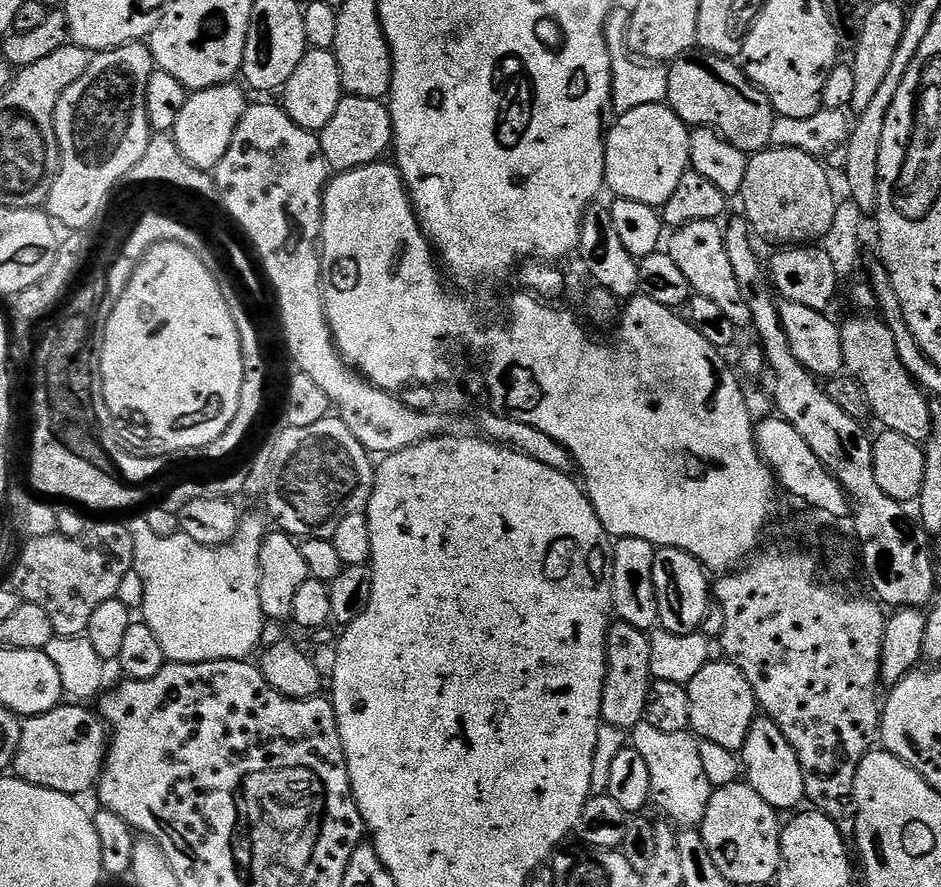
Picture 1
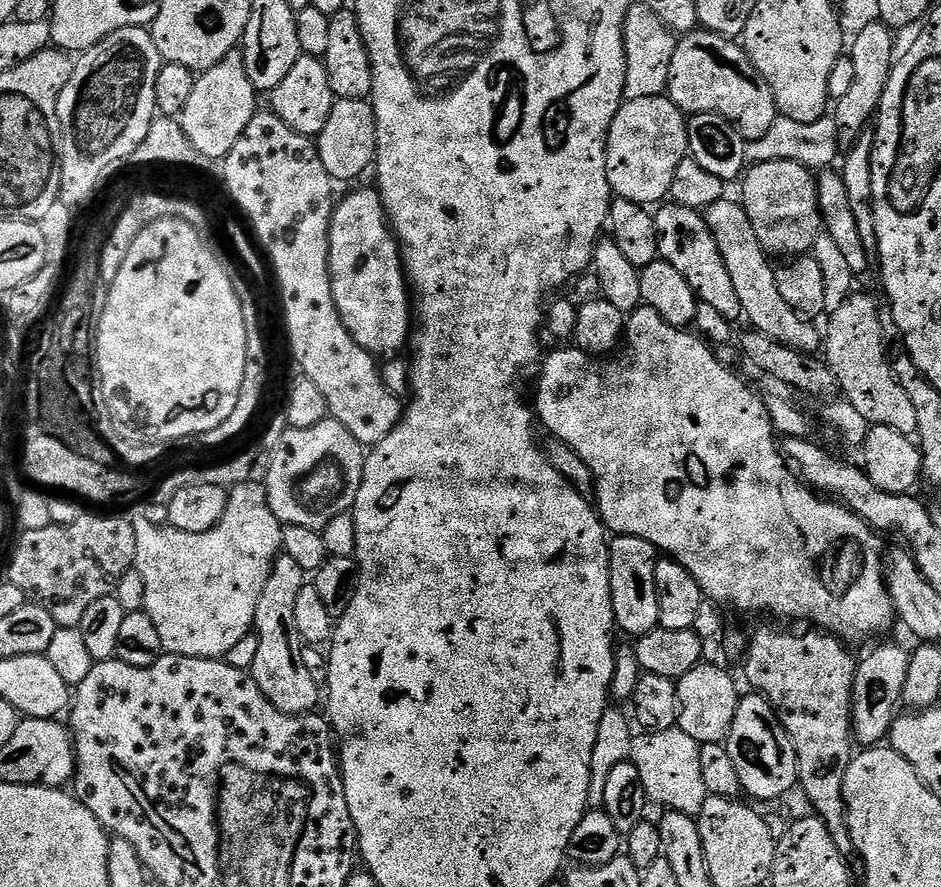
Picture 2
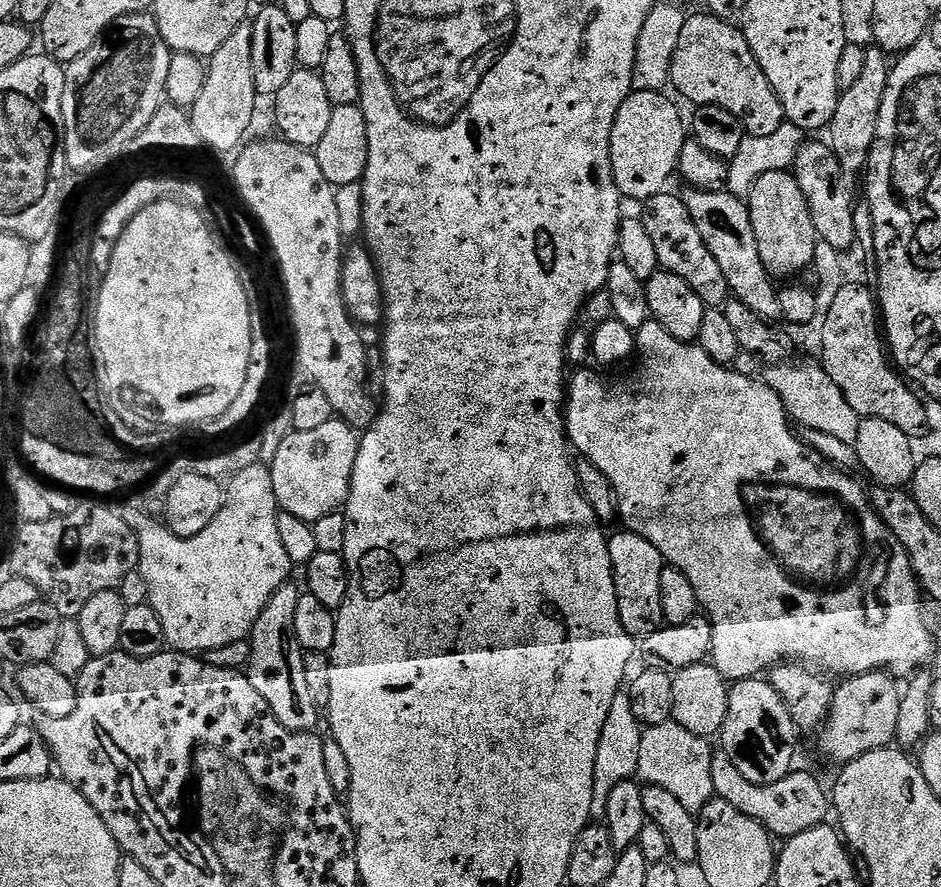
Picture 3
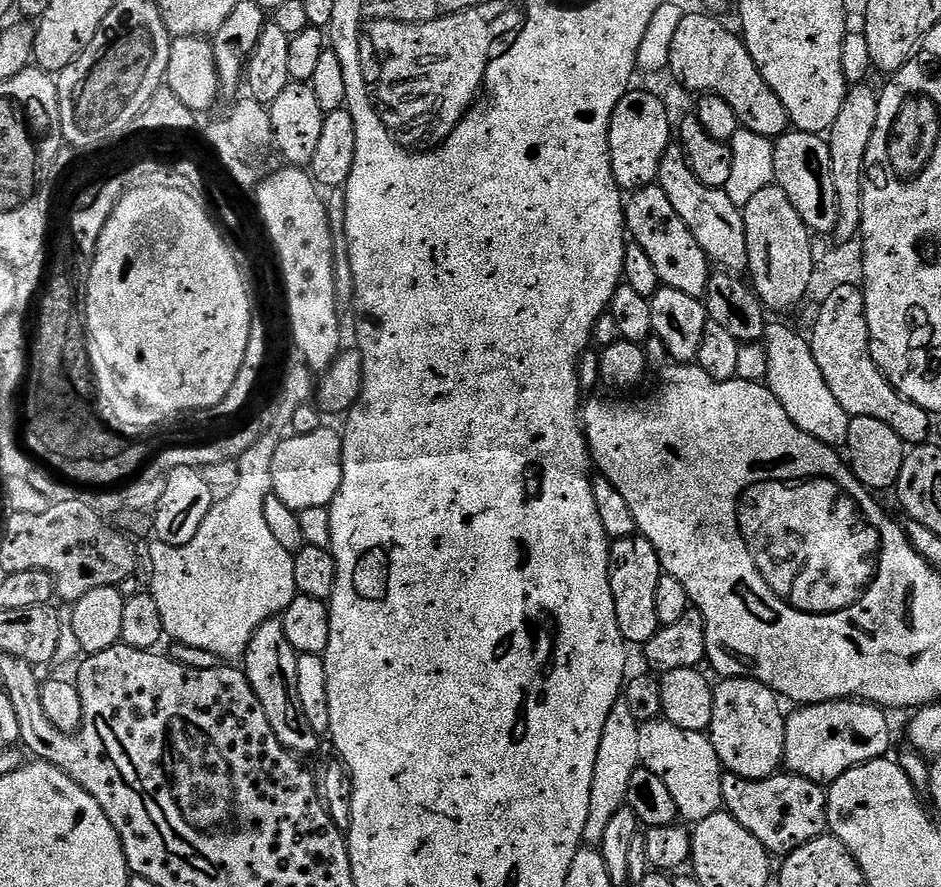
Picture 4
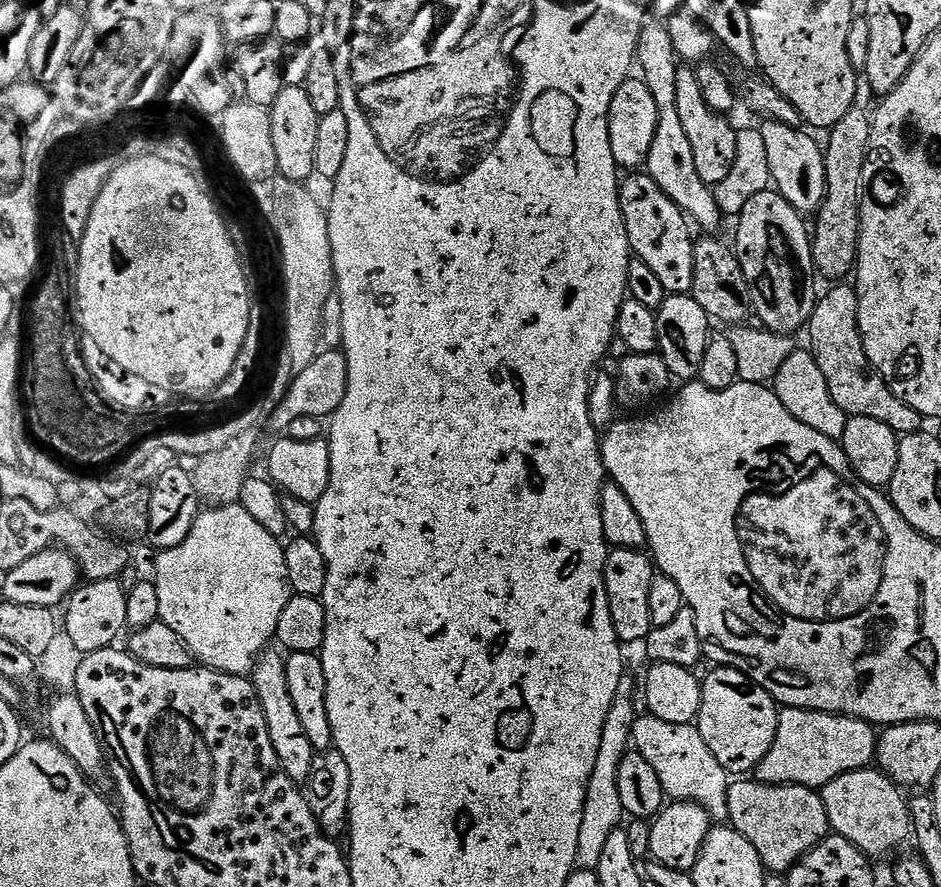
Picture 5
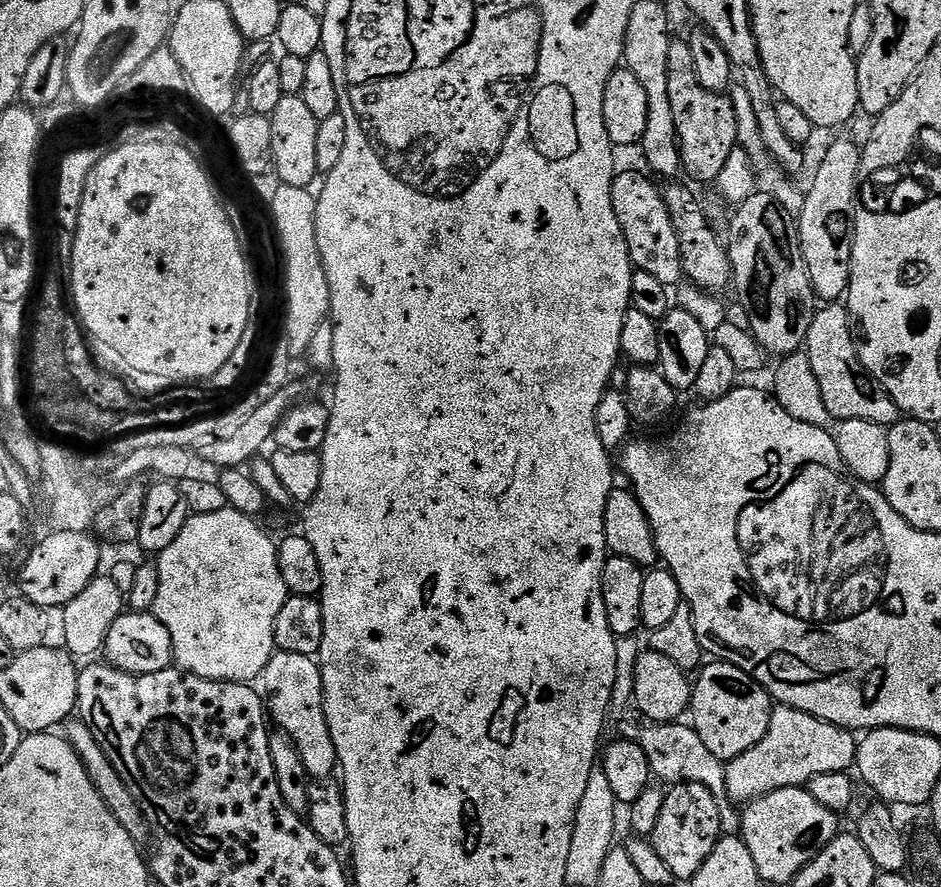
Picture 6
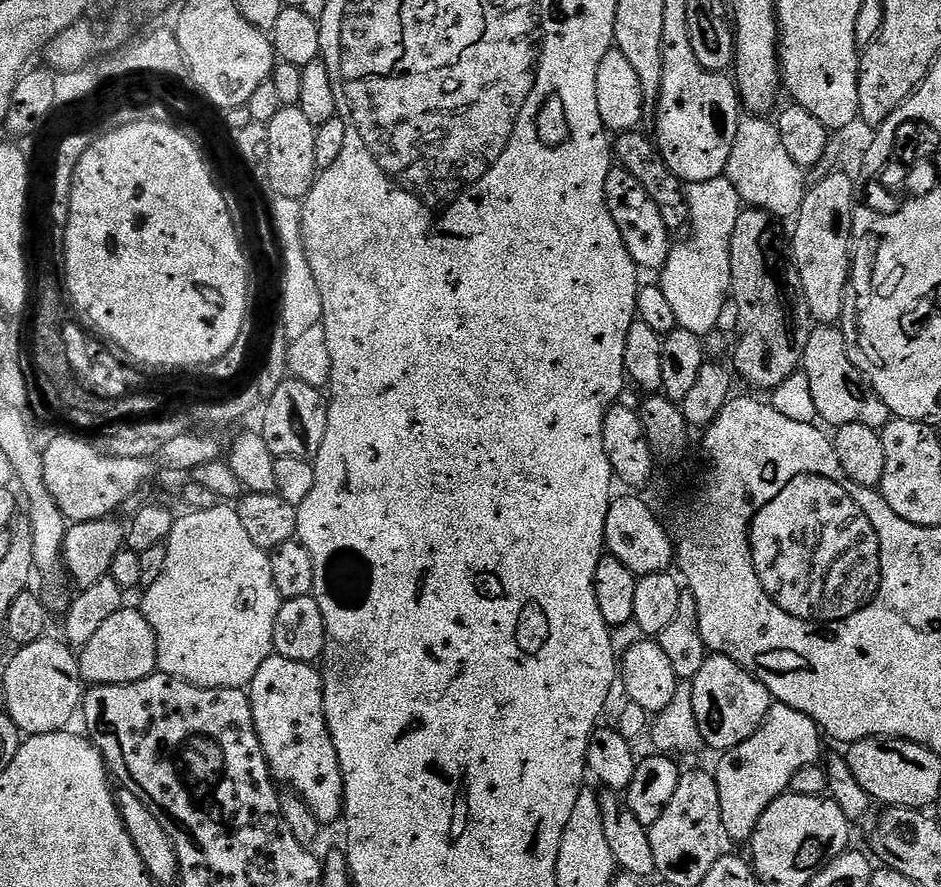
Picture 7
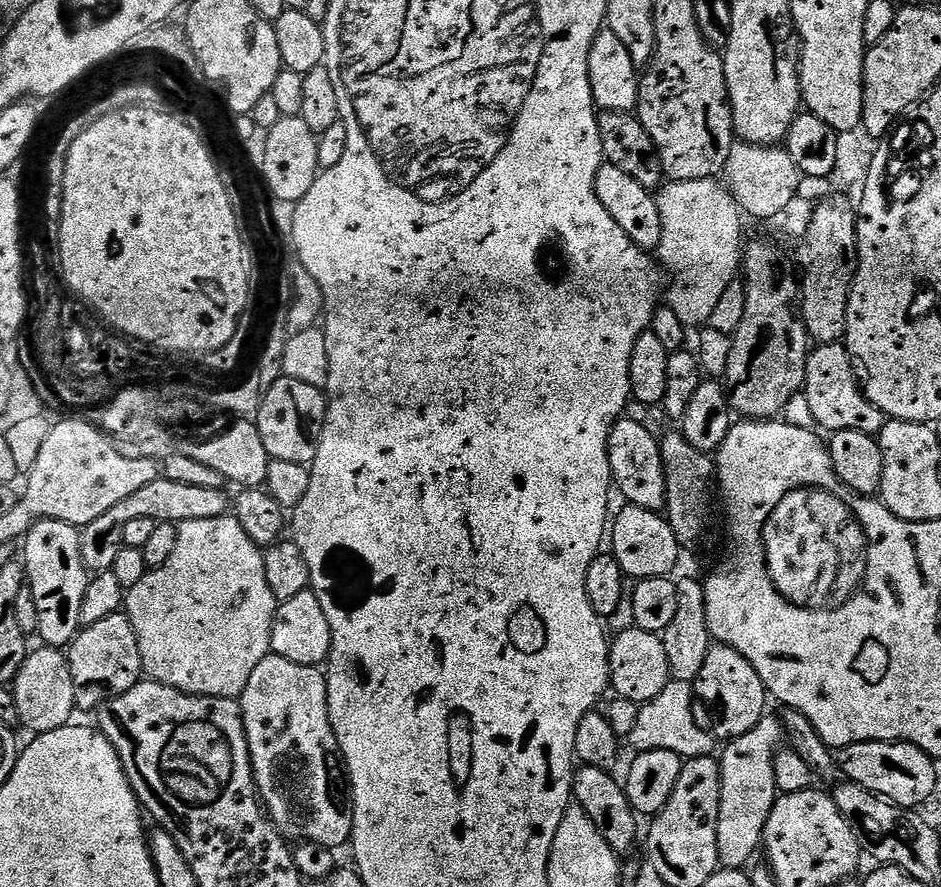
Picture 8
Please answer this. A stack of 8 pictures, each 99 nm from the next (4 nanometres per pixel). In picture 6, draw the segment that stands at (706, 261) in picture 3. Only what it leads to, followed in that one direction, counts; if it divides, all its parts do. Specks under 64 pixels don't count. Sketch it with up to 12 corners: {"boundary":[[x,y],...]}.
{"boundary":[[617,171],[614,214],[633,269],[676,286],[685,279],[663,191]]}

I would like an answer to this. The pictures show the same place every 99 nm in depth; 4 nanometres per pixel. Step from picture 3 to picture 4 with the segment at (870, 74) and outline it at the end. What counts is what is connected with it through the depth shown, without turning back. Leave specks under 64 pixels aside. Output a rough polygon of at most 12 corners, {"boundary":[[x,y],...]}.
{"boundary":[[849,87],[826,133],[837,208],[834,236],[860,231],[864,159],[877,89]]}

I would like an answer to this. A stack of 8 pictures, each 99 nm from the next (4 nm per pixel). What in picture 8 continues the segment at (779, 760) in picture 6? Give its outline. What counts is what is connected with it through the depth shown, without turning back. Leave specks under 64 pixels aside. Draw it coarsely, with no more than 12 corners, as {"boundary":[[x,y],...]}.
{"boundary":[[765,714],[720,762],[720,868],[761,851],[786,733]]}

